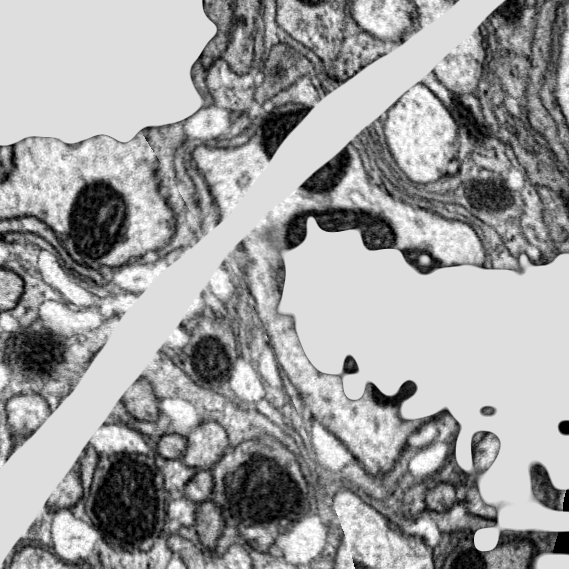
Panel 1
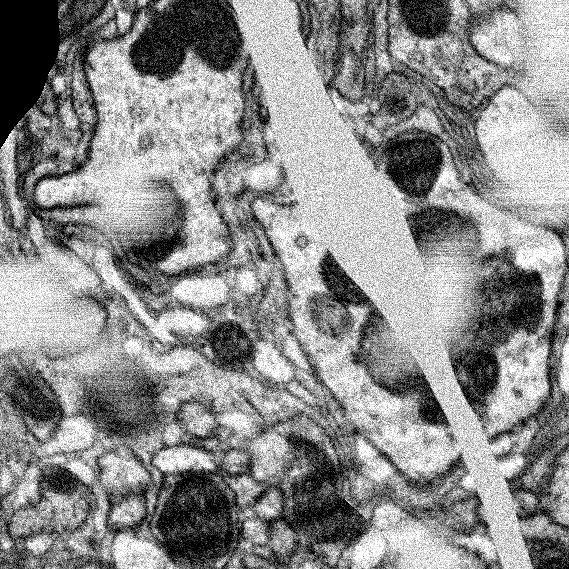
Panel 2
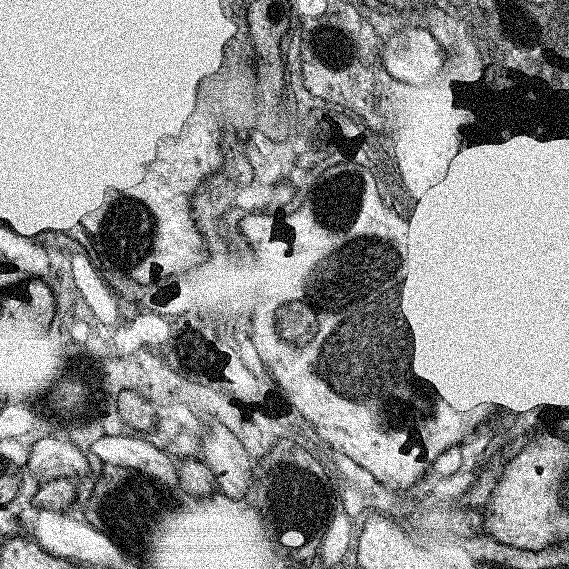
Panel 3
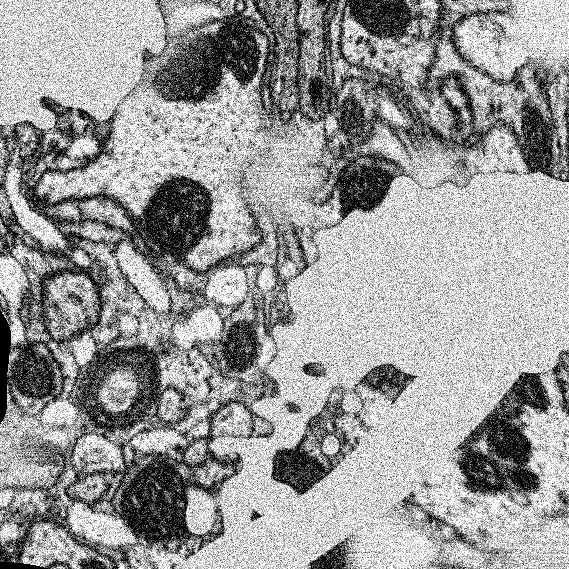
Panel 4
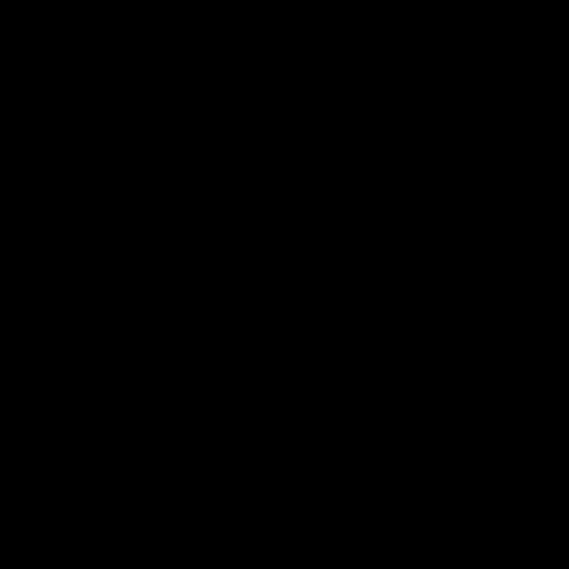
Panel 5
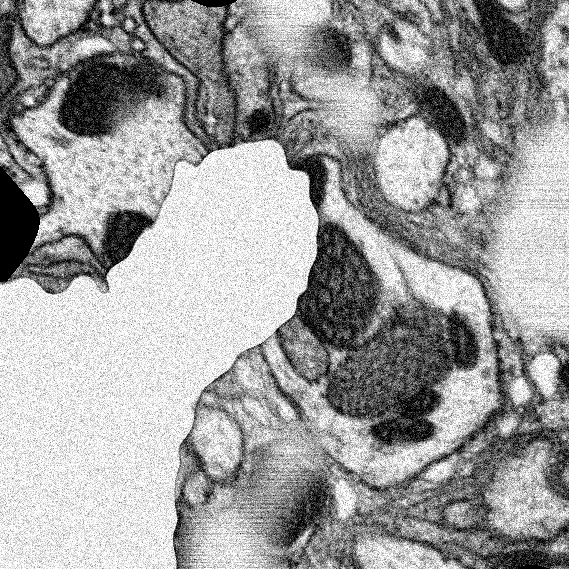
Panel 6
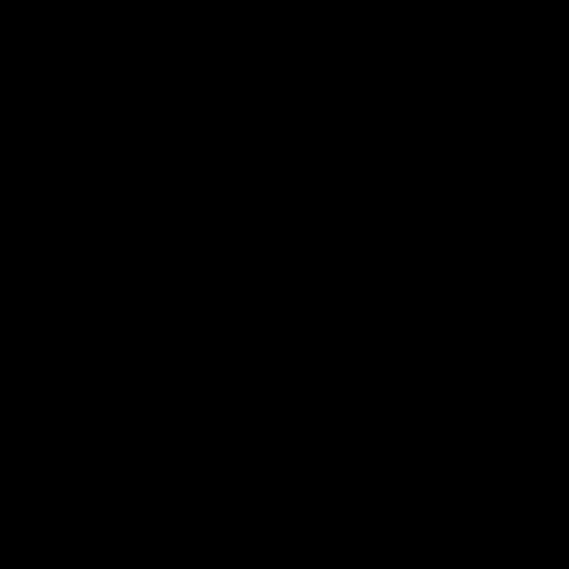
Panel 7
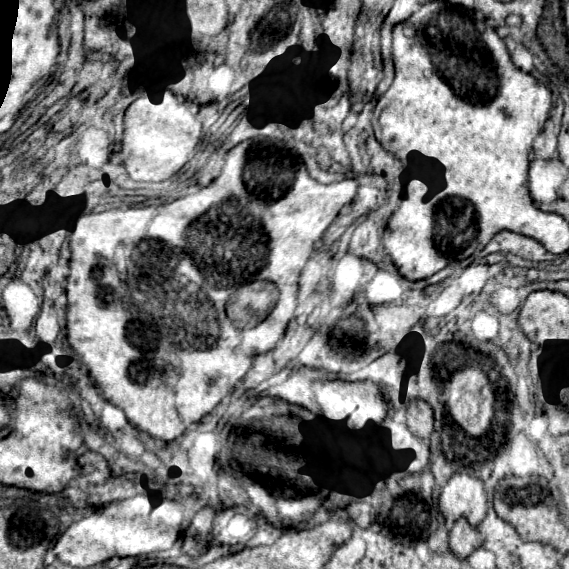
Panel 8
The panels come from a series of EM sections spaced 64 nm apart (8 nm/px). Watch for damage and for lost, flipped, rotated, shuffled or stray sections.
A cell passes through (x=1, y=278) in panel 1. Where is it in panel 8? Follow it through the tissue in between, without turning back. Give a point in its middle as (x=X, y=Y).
(x=548, y=316)

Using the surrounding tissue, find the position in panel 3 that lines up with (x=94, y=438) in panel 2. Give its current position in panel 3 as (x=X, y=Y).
(x=34, y=423)

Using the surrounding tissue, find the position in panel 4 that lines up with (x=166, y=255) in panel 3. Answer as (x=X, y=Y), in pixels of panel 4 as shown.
(x=223, y=236)

